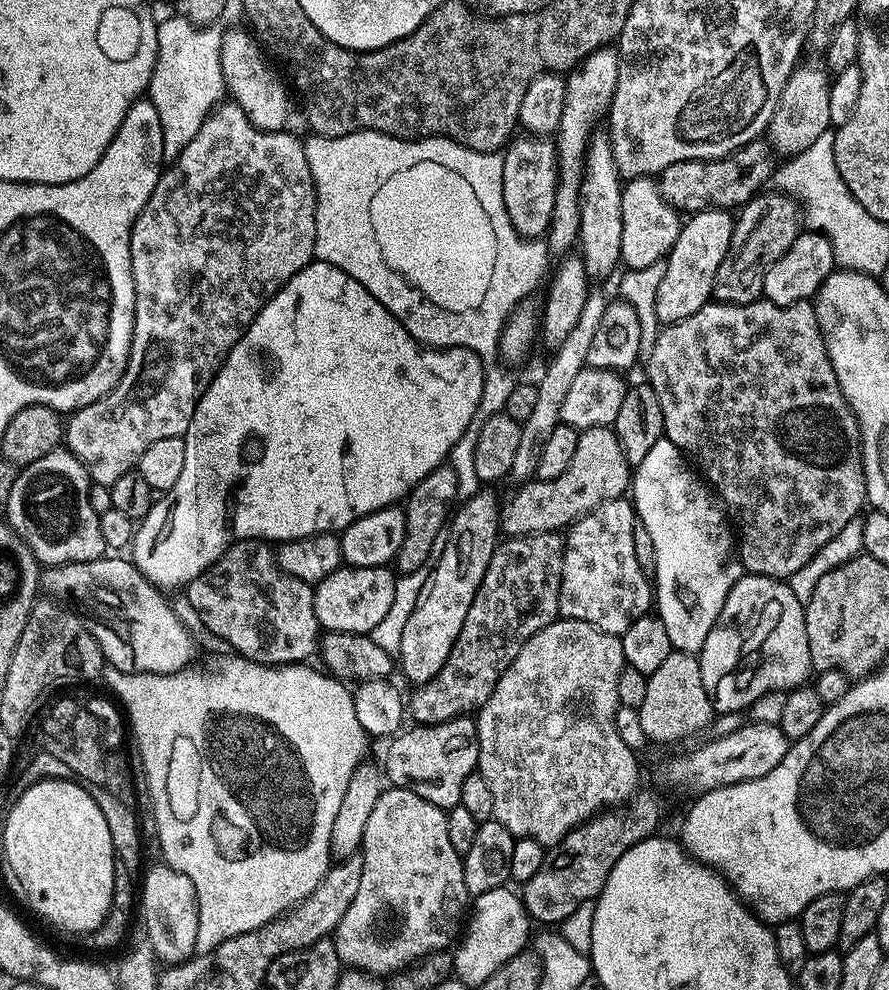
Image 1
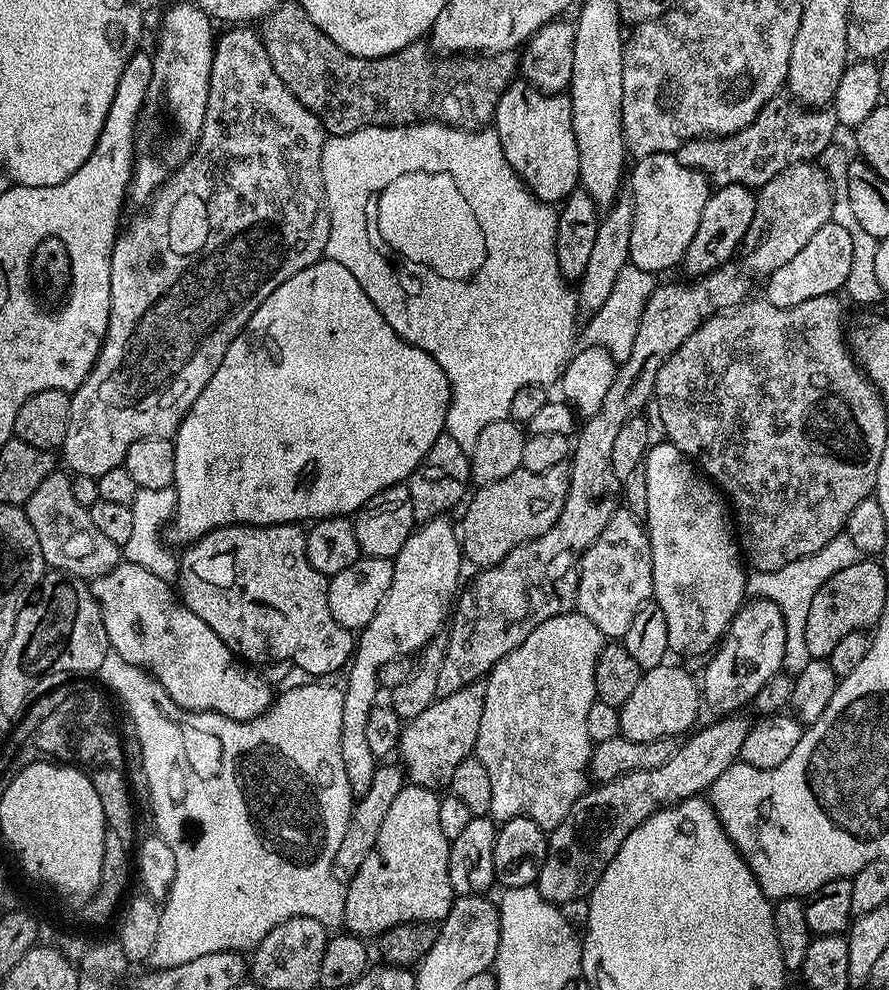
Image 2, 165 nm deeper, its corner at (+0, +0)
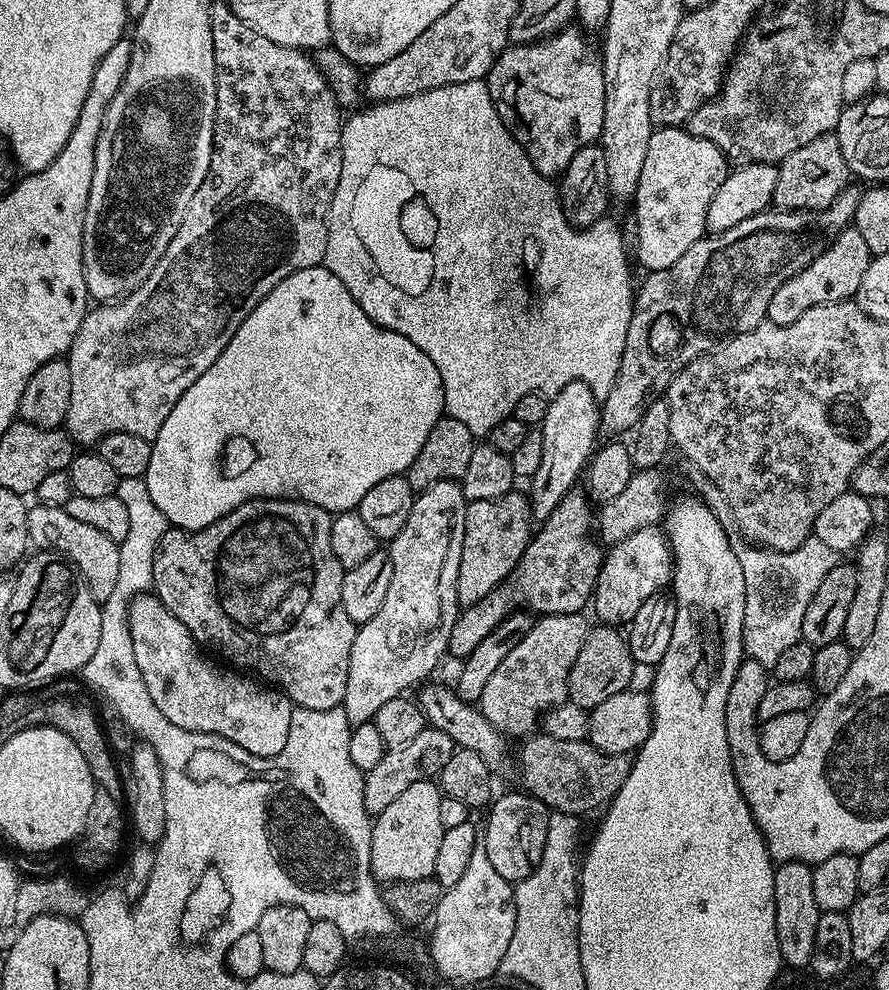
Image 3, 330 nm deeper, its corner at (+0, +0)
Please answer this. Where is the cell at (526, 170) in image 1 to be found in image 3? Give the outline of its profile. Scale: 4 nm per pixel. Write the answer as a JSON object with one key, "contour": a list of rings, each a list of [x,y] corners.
{"contour":[[[569,26],[532,44],[512,44],[501,52],[486,77],[490,98],[502,122],[526,150],[538,174],[549,178],[563,176],[570,158],[582,145],[597,143],[602,134],[602,114],[606,110],[604,65],[597,49],[595,52],[583,35],[587,36],[579,27]]]}

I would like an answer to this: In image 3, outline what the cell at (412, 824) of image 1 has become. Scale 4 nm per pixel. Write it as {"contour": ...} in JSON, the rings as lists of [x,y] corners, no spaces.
{"contour":[[[431,779],[414,782],[403,794],[398,794],[372,826],[370,866],[377,881],[426,880],[434,877],[434,858],[442,842],[444,827],[438,810],[441,798],[439,783]]]}

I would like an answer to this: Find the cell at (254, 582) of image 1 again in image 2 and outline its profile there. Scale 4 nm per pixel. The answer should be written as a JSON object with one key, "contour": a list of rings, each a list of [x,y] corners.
{"contour":[[[299,523],[261,524],[259,526],[254,524],[227,524],[224,528],[216,528],[213,532],[203,533],[185,548],[188,549],[182,554],[179,553],[178,556],[179,599],[191,612],[198,614],[198,618],[202,618],[202,622],[206,622],[206,626],[210,626],[210,630],[214,630],[214,634],[218,634],[218,638],[222,638],[222,642],[226,642],[226,646],[230,651],[235,652],[241,661],[256,665],[264,664],[267,660],[289,660],[290,663],[297,664],[302,671],[309,672],[312,675],[309,677],[312,678],[328,678],[331,672],[338,671],[340,667],[341,671],[351,661],[354,651],[353,633],[349,629],[343,628],[338,622],[334,622],[334,614],[330,614],[329,577],[322,575],[318,570],[314,570],[314,566],[310,564],[310,558],[306,558],[306,532]]]}

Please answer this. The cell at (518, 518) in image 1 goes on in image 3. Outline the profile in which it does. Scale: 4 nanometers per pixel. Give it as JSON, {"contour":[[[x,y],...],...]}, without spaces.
{"contour":[[[513,490],[502,498],[471,501],[466,510],[468,529],[462,538],[462,562],[458,562],[456,602],[461,609],[474,606],[508,579],[534,535],[532,505],[525,493]]]}

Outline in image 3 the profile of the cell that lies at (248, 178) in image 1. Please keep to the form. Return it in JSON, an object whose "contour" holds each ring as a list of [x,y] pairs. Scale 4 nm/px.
{"contour":[[[226,2],[213,3],[210,8],[210,34],[214,38],[214,66],[216,67],[216,121],[212,131],[212,161],[208,167],[202,186],[190,198],[190,206],[186,206],[186,214],[182,226],[178,226],[178,234],[166,246],[166,254],[154,266],[147,278],[127,296],[115,301],[104,302],[99,306],[89,307],[84,315],[82,326],[78,326],[78,334],[66,354],[70,366],[70,410],[66,414],[64,424],[73,441],[80,446],[99,445],[106,434],[125,432],[138,434],[138,438],[156,439],[158,430],[162,430],[162,422],[166,422],[170,410],[210,370],[210,366],[226,350],[230,338],[242,326],[244,319],[290,274],[303,268],[315,268],[323,265],[326,246],[328,245],[328,207],[332,204],[332,195],[338,186],[338,178],[342,174],[342,127],[341,109],[336,96],[330,90],[326,78],[318,70],[315,59],[307,51],[298,48],[287,48],[270,42],[270,38],[262,38],[258,30],[254,30]]]}

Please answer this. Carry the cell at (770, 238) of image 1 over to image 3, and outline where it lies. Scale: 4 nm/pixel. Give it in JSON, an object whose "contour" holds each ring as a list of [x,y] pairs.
{"contour":[[[835,134],[819,136],[814,138],[814,142],[806,142],[806,146],[794,150],[794,154],[781,160],[778,167],[780,173],[774,186],[772,204],[780,210],[813,212],[819,208],[828,208],[830,202],[838,198],[840,191],[850,184],[850,173]]]}

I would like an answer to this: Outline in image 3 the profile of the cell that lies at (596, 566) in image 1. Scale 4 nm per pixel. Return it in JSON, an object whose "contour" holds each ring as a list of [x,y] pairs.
{"contour":[[[651,524],[611,545],[600,563],[596,590],[590,601],[591,607],[596,607],[596,616],[600,619],[597,621],[604,626],[631,624],[646,598],[663,593],[671,585],[673,571],[672,543],[663,527]]]}

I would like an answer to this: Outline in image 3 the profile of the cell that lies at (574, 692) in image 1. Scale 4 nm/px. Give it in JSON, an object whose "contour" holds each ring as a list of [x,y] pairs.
{"contour":[[[579,612],[540,616],[530,634],[502,658],[502,666],[494,670],[478,701],[480,713],[490,718],[499,732],[509,738],[527,737],[537,731],[544,713],[568,700],[568,675],[578,650],[582,650],[582,642],[588,637],[590,621],[586,617]]]}

